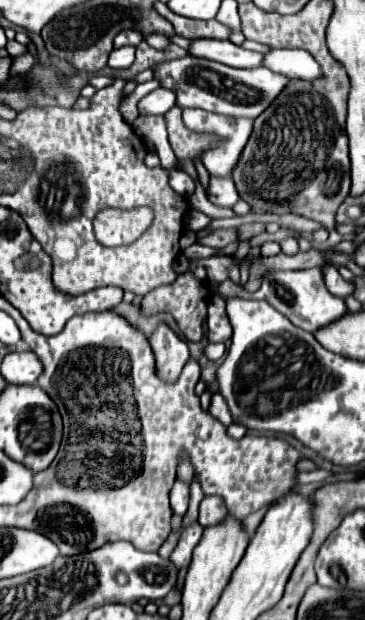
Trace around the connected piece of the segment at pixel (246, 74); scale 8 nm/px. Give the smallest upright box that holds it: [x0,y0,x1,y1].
[151,55,289,119]

